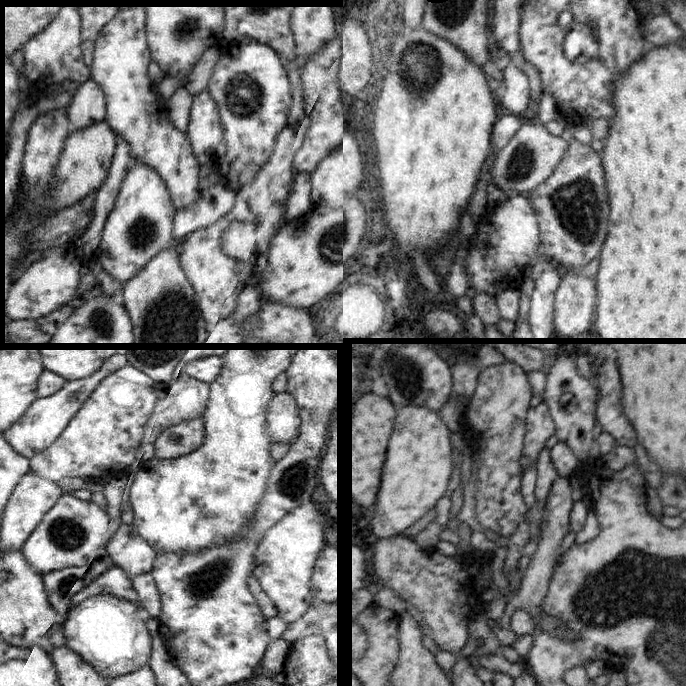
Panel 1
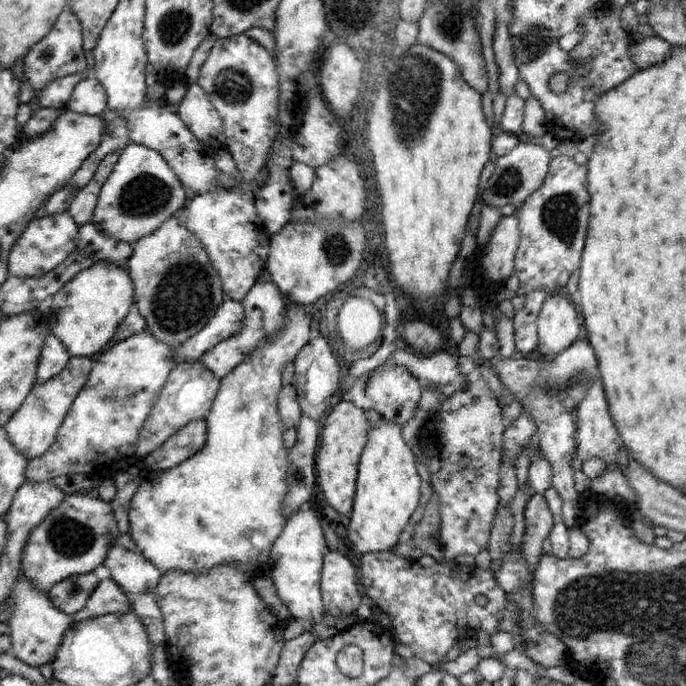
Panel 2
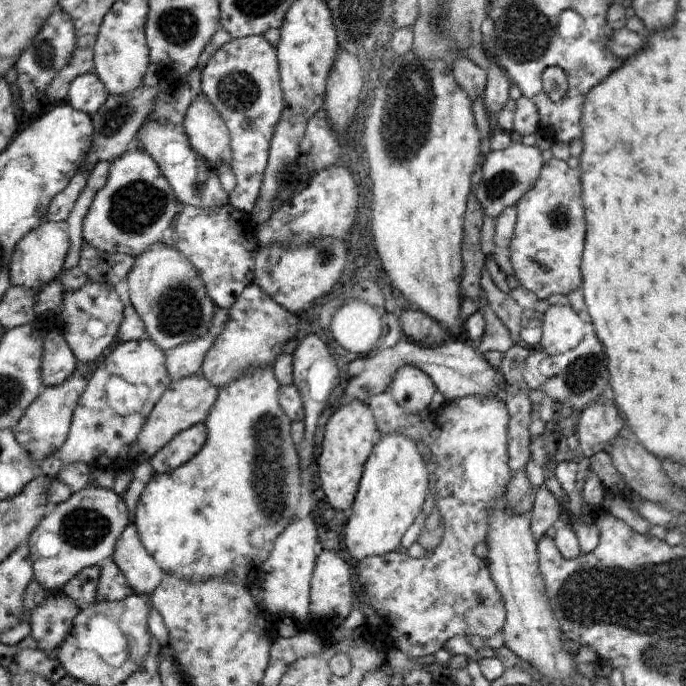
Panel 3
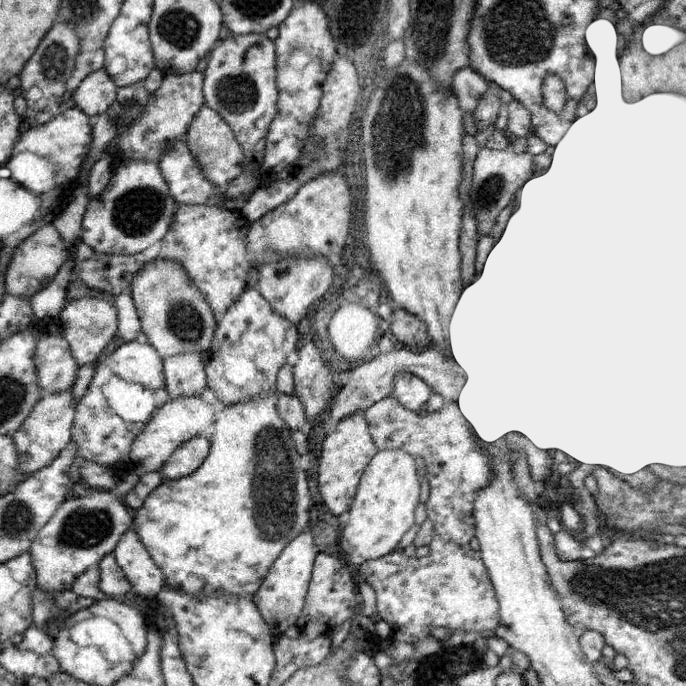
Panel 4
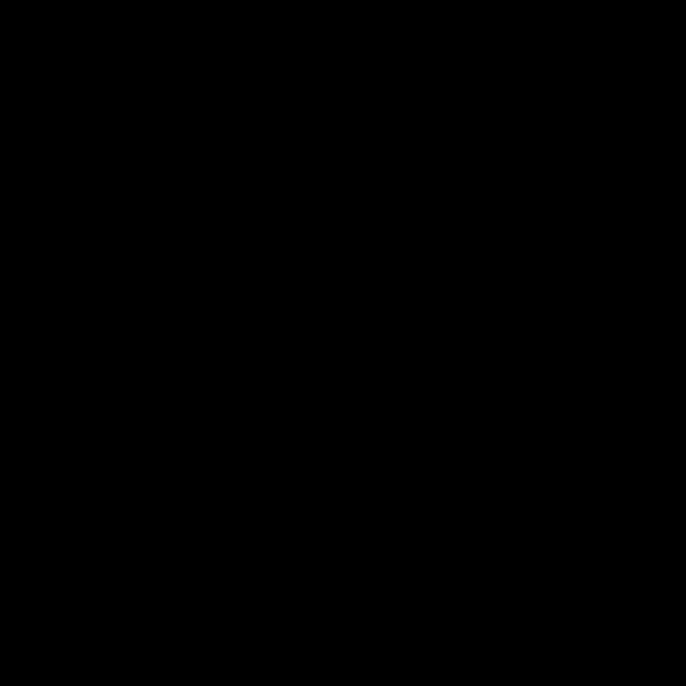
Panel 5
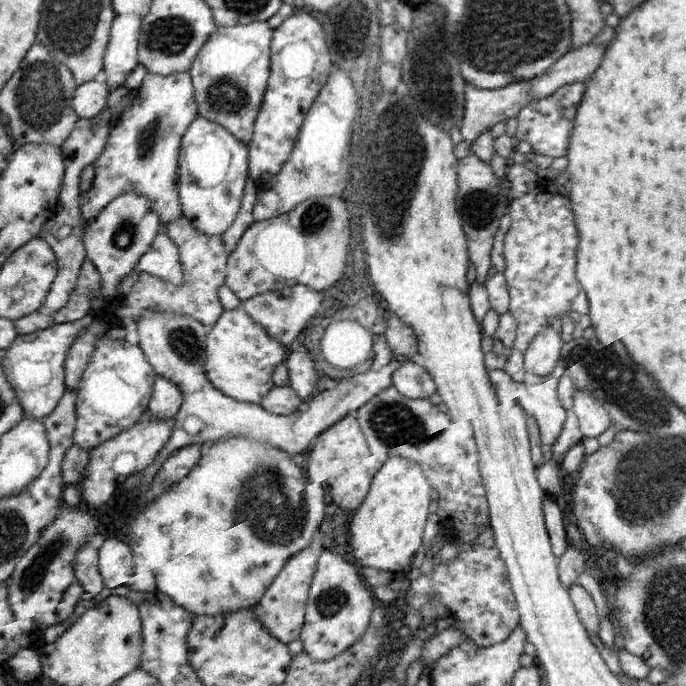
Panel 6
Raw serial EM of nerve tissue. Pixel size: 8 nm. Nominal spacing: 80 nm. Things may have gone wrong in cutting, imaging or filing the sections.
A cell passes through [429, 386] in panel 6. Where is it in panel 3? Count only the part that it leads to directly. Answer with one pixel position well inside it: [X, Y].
[413, 388]

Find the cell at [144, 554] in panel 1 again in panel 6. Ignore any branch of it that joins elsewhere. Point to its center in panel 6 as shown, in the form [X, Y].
[116, 558]

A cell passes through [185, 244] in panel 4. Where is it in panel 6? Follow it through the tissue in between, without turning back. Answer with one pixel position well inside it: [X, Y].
[205, 264]

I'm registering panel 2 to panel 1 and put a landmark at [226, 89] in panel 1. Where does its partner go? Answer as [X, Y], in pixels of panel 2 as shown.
[218, 79]

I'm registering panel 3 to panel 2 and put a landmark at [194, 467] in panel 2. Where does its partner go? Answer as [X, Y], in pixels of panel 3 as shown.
[197, 463]

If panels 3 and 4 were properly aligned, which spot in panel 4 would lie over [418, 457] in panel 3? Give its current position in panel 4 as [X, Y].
[414, 460]

